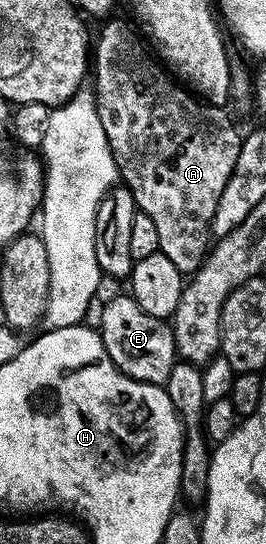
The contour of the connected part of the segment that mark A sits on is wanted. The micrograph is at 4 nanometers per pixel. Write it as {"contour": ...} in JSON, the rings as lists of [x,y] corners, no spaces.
{"contour":[[[109,17],[104,20],[105,25],[101,29],[101,36],[95,39],[95,75],[97,71],[97,87],[95,86],[96,103],[99,113],[99,121],[103,121],[103,133],[107,133],[107,145],[111,145],[111,153],[115,157],[117,174],[123,180],[124,186],[128,187],[133,195],[133,200],[137,202],[138,211],[147,213],[151,221],[155,221],[155,229],[159,229],[160,251],[166,255],[183,273],[192,273],[205,262],[207,252],[210,250],[211,228],[215,209],[219,205],[219,197],[223,197],[223,189],[227,186],[227,181],[235,169],[235,161],[239,157],[242,136],[237,135],[233,128],[233,123],[229,120],[228,110],[225,107],[211,106],[204,100],[197,98],[184,86],[181,86],[172,74],[158,61],[152,50],[145,48],[146,40],[139,34],[138,28],[133,27],[125,19],[113,19]]]}

